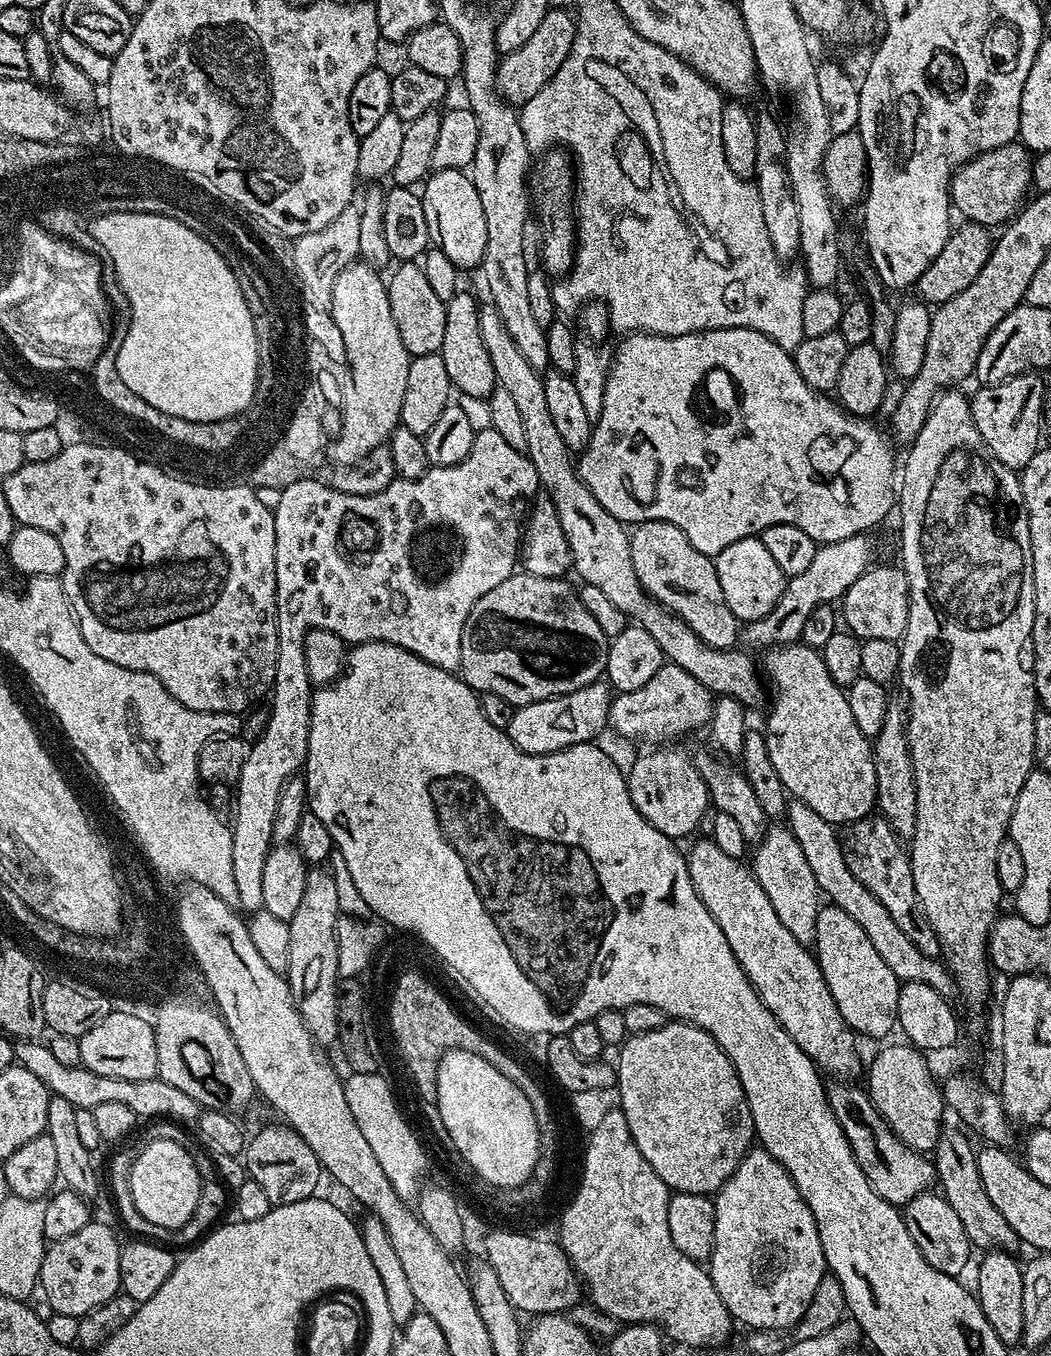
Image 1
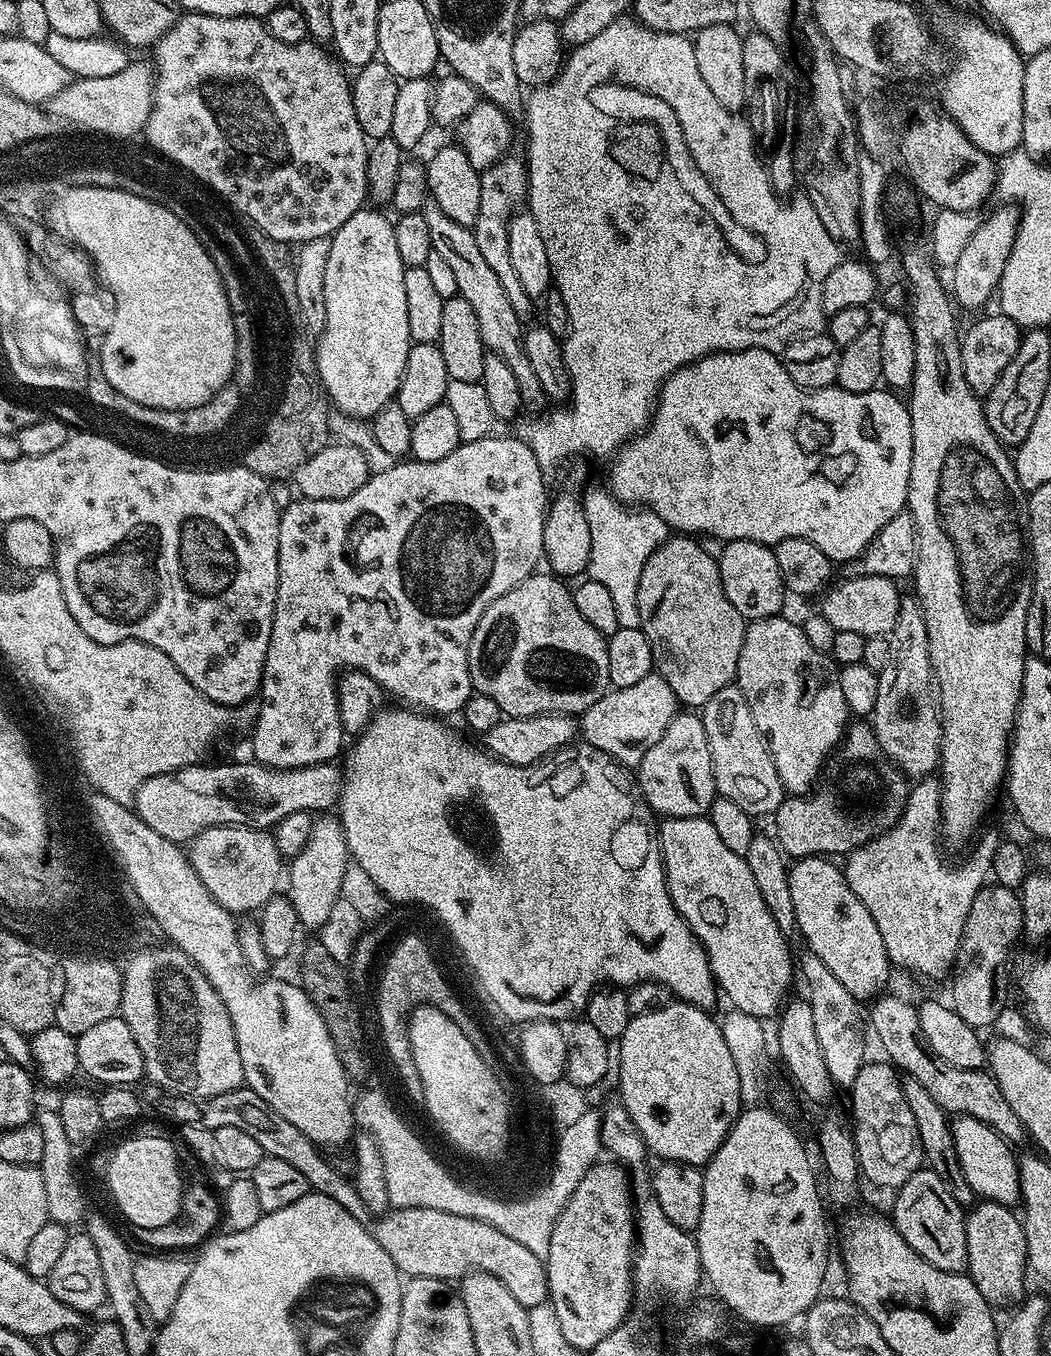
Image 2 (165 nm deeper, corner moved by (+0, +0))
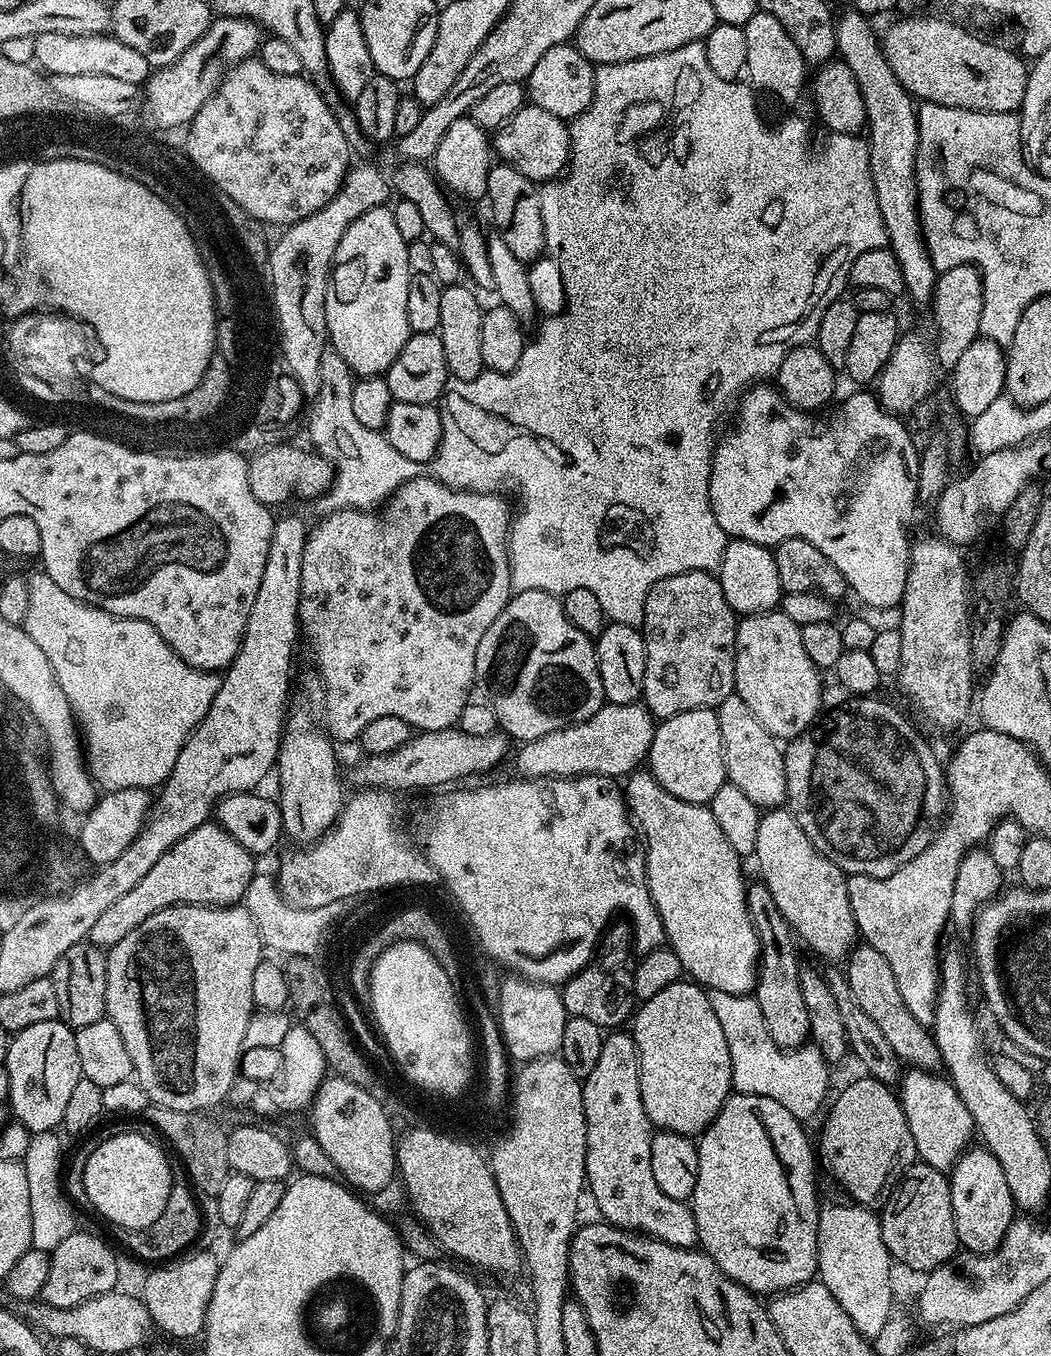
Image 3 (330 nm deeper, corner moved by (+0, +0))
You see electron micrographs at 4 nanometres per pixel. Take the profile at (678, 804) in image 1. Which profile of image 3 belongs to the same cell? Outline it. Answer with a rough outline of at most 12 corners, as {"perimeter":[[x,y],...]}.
{"perimeter":[[710,708],[660,720],[646,761],[662,790],[707,805],[726,783]]}

